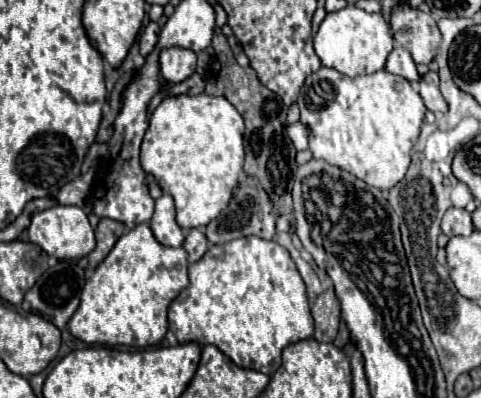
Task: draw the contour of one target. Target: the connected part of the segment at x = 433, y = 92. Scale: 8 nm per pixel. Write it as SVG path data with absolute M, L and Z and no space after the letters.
M428 72L422 76L420 80L420 96L426 104L428 110L432 110L434 114L444 114L448 110L448 104L444 100L444 96L440 94L440 80L436 72Z

